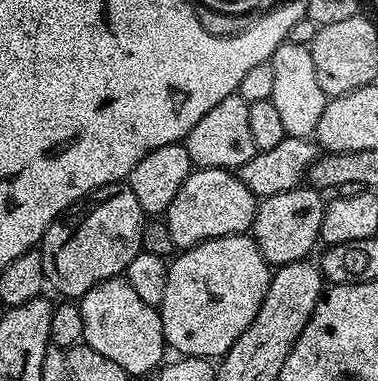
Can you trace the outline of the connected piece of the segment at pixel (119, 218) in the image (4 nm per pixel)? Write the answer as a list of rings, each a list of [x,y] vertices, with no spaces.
[[[128,183],[108,184],[90,192],[72,210],[64,213],[43,234],[39,251],[43,258],[43,274],[45,283],[50,289],[61,295],[61,298],[80,298],[87,294],[99,282],[118,279],[131,266],[131,258],[141,251],[141,231],[147,216],[142,212],[135,194],[131,194]]]

